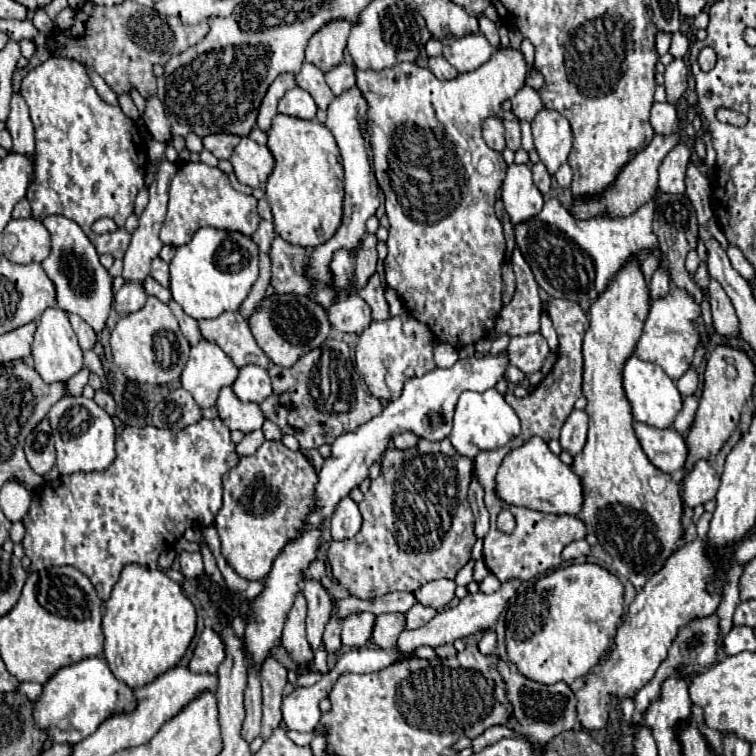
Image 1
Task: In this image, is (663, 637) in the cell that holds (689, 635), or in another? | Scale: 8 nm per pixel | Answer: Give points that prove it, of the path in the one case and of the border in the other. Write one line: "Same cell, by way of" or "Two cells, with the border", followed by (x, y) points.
Two cells, with the border (660, 665), (666, 660), (668, 652), (672, 647), (672, 642), (678, 636), (678, 632), (692, 622), (692, 620), (709, 616)

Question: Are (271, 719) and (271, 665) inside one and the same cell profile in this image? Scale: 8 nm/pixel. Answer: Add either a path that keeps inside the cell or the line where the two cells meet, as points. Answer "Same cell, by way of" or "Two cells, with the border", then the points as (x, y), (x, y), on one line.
Same cell, by way of (274, 707)

